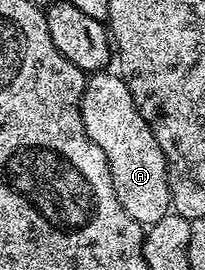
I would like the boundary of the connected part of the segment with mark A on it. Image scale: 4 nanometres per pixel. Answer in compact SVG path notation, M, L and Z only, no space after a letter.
M109 70L92 73L81 95L81 117L91 142L95 142L107 158L115 194L123 210L142 226L170 215L169 167L165 155L159 150L159 142L155 142L155 134L151 134L151 126L143 122L124 79L117 74L112 76Z

